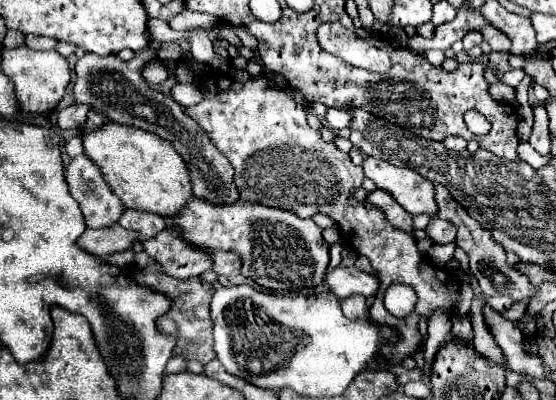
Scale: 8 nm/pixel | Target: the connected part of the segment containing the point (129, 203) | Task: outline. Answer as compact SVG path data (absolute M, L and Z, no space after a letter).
M113 122L97 132L83 134L83 148L101 168L111 190L121 198L125 208L155 212L159 216L177 216L193 196L193 182L185 160L177 154L173 144L161 140L157 134Z

